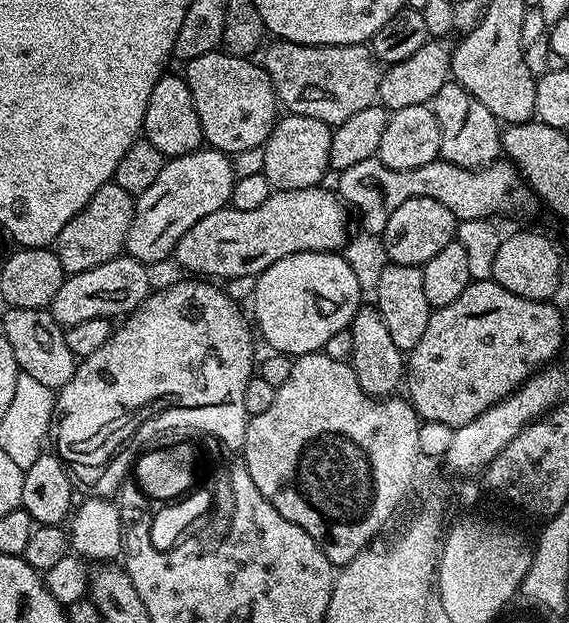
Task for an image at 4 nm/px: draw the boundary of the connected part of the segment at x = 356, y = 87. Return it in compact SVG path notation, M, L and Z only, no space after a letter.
M280 40L272 44L264 47L263 65L277 91L278 103L288 113L315 116L332 128L377 102L383 70L368 45L304 46Z

